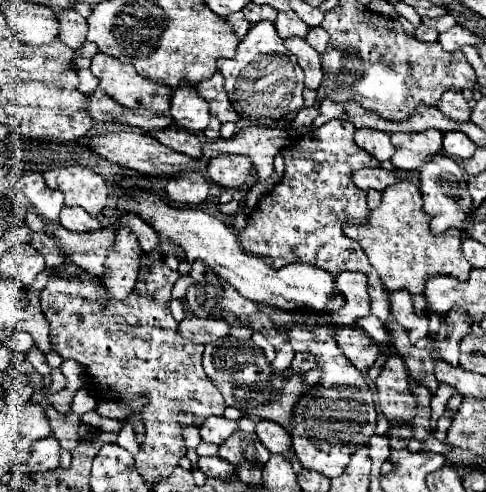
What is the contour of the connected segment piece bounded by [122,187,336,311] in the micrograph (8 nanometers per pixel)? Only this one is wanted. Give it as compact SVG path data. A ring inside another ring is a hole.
M136 187L128 195L128 203L122 209L138 215L150 227L154 227L156 233L160 233L162 237L180 245L186 251L190 261L202 259L220 279L228 281L242 297L250 299L250 301L266 303L266 305L278 307L282 311L294 311L300 305L310 305L310 307L322 311L334 295L336 283L330 273L316 269L312 265L306 265L306 263L294 263L294 265L286 265L282 269L272 269L264 257L242 251L240 241L236 239L236 233L230 227L226 227L220 219L216 219L200 209L170 207L160 197L146 193L146 191L138 191Z

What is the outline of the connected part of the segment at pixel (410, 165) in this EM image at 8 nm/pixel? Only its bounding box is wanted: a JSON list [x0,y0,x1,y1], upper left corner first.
[390,129,442,171]

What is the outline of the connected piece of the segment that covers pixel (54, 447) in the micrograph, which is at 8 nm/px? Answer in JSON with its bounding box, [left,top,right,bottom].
[12,437,60,475]

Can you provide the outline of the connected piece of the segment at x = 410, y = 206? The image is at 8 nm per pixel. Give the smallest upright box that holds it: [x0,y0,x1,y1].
[344,181,470,313]

